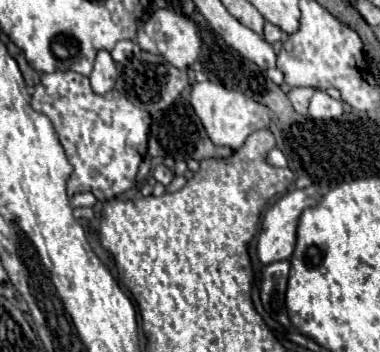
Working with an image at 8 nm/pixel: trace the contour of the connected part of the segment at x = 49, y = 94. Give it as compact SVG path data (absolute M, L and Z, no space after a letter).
M76 71L42 75L42 81L32 93L32 107L52 121L68 161L74 167L68 179L68 195L90 191L98 201L110 201L134 189L134 177L148 147L152 123L148 111L128 103L116 89L104 95L94 93L88 77Z

